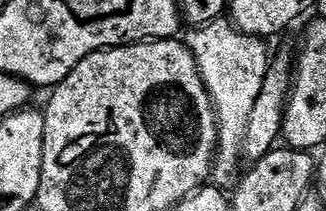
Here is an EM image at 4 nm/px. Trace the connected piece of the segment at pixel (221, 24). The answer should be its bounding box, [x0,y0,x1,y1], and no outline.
[185,17,269,185]

